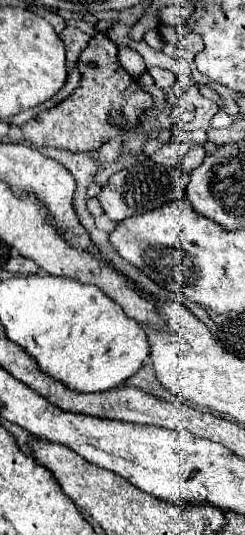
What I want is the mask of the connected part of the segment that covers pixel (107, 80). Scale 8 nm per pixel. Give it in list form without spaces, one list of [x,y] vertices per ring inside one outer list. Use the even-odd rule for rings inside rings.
[[[95,34],[77,60],[81,82],[69,98],[45,110],[39,118],[21,126],[25,142],[41,148],[55,146],[71,152],[97,152],[105,142],[135,128],[141,114],[155,106],[149,92],[139,88],[135,80],[119,66],[117,46],[105,34]],[[91,60],[97,68],[91,68]]]

